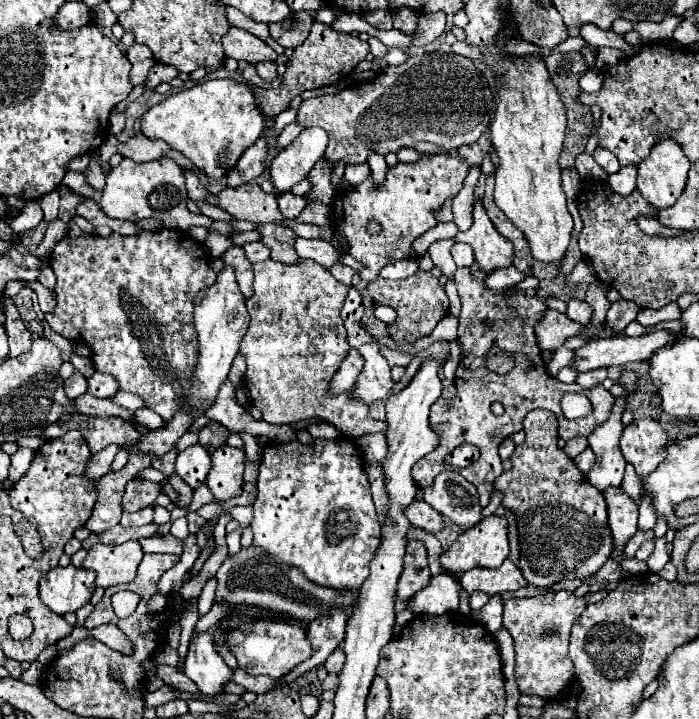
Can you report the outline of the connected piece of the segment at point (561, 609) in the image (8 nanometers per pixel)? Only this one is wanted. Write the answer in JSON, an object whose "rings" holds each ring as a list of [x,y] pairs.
{"rings":[[[566,590],[546,592],[532,598],[510,598],[504,602],[504,628],[514,640],[516,682],[522,694],[536,694],[550,702],[564,698],[574,678],[574,664],[568,656],[570,630],[584,608],[586,598]]]}

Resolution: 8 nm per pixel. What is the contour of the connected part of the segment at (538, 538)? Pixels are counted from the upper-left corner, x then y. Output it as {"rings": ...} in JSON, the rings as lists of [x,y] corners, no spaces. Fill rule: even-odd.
{"rings":[[[528,412],[524,420],[526,440],[524,444],[516,446],[510,458],[512,470],[502,472],[502,476],[494,480],[494,490],[504,494],[502,506],[516,514],[516,526],[520,536],[520,570],[524,578],[538,588],[548,588],[562,580],[588,578],[590,574],[600,570],[600,566],[608,560],[612,552],[612,532],[608,532],[608,508],[604,504],[604,496],[598,490],[596,504],[596,488],[588,484],[586,476],[576,468],[572,458],[568,458],[566,452],[558,448],[556,426],[556,416],[552,412]]]}

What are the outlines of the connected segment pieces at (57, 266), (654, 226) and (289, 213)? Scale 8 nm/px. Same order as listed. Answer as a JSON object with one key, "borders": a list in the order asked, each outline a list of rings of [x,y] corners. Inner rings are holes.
{"borders":[[[[68,224],[68,234],[54,246],[54,250],[50,254],[50,266],[56,274],[56,286],[52,290],[56,294],[56,308],[50,314],[46,314],[44,318],[54,332],[62,334],[68,340],[70,340],[70,332],[76,332],[78,340],[86,342],[86,346],[92,350],[92,362],[98,372],[108,372],[108,374],[116,376],[122,390],[142,396],[146,402],[146,408],[154,410],[168,422],[168,420],[172,420],[172,414],[178,412],[176,396],[180,396],[180,392],[188,392],[188,376],[192,376],[192,368],[196,368],[196,330],[194,330],[194,320],[192,320],[194,298],[198,296],[200,290],[210,288],[216,280],[216,274],[210,270],[206,256],[208,254],[206,254],[204,244],[196,244],[196,240],[192,240],[192,236],[188,236],[188,232],[180,232],[180,230],[164,228],[158,232],[138,232],[134,236],[122,236],[122,234],[112,232],[110,238],[102,238],[96,234],[82,232],[80,228],[76,228],[76,224]]],[[[650,216],[640,218],[638,224],[640,224],[642,232],[646,232],[646,234],[660,234],[660,236],[678,236],[678,234],[682,234],[682,232],[678,232],[678,230],[670,230],[670,228],[662,226],[658,220],[654,220],[654,218],[650,218]]],[[[286,192],[278,198],[278,204],[280,204],[280,212],[284,214],[284,218],[296,218],[304,210],[308,200],[304,196],[296,196],[292,192]]]]}

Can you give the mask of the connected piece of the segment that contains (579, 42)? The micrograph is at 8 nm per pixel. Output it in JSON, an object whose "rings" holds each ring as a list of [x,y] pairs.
{"rings":[[[581,36],[578,37],[568,37],[562,44],[559,44],[554,48],[555,52],[571,52],[580,51],[584,46],[589,46],[591,49],[593,47],[588,44]]]}

